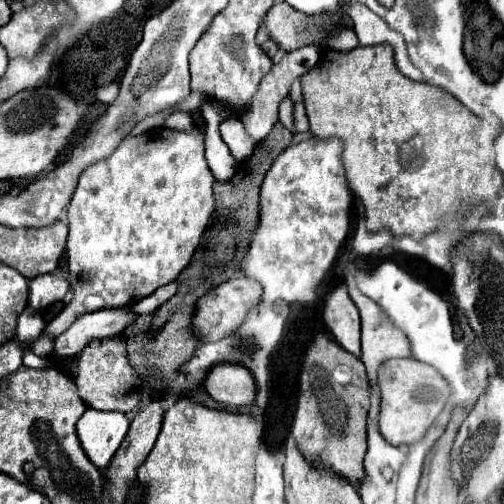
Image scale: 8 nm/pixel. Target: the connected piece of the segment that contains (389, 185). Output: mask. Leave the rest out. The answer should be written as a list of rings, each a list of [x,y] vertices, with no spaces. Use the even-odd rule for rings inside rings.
[[[356,46],[348,52],[326,50],[318,66],[300,80],[310,132],[318,138],[336,136],[344,144],[342,162],[348,186],[366,208],[368,230],[378,232],[388,228],[398,236],[408,234],[420,240],[436,230],[444,214],[470,214],[470,210],[456,210],[456,206],[470,204],[470,208],[476,208],[502,192],[502,176],[494,168],[492,148],[500,126],[494,120],[486,122],[476,118],[468,108],[436,86],[404,78],[394,66],[390,46]]]

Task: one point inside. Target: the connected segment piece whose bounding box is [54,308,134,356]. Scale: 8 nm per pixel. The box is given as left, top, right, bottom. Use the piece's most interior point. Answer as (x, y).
(103, 323)

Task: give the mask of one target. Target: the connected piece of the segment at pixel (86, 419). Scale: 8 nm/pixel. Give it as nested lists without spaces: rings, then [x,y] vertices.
[[[88,408],[82,414],[82,418],[76,424],[78,440],[88,460],[98,470],[104,470],[108,466],[110,458],[124,440],[128,426],[130,420],[122,412],[100,412]]]

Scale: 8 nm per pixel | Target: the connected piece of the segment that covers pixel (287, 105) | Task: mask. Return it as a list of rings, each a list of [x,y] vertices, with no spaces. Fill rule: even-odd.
[[[284,98],[282,102],[280,102],[280,108],[278,108],[278,120],[288,128],[288,130],[292,130],[292,100],[290,98]]]

